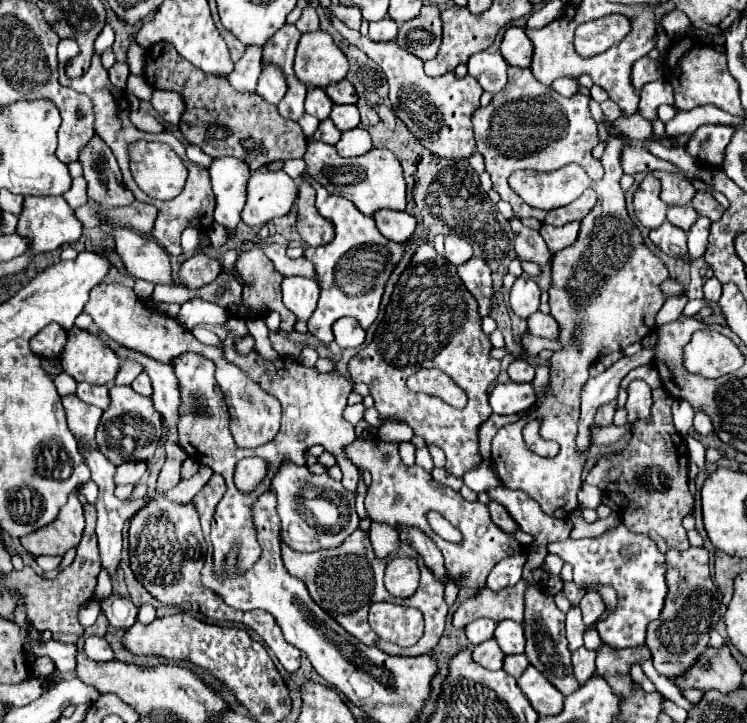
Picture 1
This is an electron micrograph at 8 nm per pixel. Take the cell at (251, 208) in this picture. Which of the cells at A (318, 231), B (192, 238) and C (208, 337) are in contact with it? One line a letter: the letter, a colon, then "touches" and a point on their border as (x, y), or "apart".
A: touches (298, 193)
B: apart
C: apart

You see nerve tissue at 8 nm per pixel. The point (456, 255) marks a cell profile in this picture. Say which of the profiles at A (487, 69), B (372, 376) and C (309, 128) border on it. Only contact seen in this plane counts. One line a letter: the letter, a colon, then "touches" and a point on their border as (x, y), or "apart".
A: apart
B: touches (448, 260)
C: apart

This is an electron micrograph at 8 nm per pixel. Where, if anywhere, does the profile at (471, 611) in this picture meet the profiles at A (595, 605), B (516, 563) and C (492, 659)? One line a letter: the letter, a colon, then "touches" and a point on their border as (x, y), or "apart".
A: apart
B: touches (503, 588)
C: apart

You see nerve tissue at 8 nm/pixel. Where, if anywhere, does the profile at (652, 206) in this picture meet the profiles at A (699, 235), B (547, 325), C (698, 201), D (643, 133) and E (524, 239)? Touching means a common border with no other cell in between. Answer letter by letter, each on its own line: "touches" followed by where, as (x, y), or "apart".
A: apart
B: apart
C: apart
D: apart
E: apart

